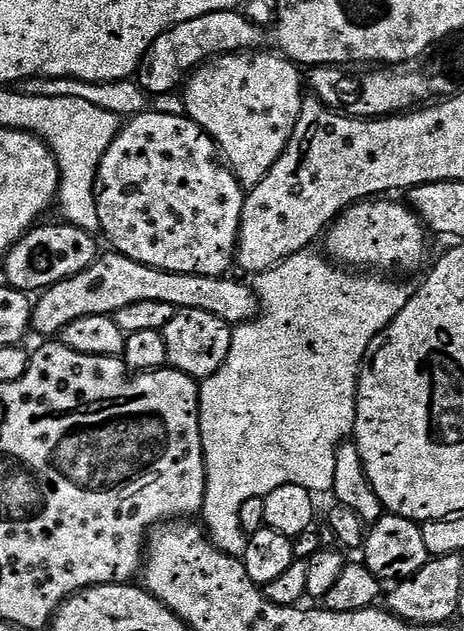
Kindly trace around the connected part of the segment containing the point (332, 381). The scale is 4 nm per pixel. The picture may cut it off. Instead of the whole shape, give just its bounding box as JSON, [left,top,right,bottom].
[200,248,413,558]

